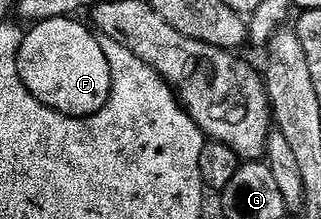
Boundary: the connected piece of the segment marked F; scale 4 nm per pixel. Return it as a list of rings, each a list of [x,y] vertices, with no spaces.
[[[77,17],[53,18],[43,22],[35,22],[23,33],[20,52],[18,53],[18,71],[20,80],[44,104],[56,114],[65,114],[67,118],[87,118],[90,114],[98,114],[108,104],[112,75],[109,72],[108,58],[98,43],[99,35],[89,25],[81,26]]]

